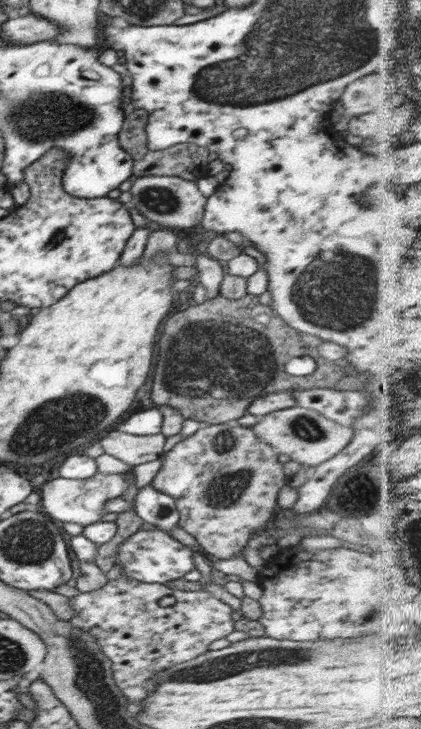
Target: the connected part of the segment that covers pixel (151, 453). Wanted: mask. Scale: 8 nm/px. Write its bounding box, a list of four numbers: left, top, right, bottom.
[100,430,166,467]

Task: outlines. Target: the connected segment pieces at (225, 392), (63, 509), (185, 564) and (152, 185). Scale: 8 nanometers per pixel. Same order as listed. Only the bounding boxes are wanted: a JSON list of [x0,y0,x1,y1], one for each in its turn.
[[152,293,350,425],[39,472,136,526],[117,529,197,584],[129,176,207,230]]

